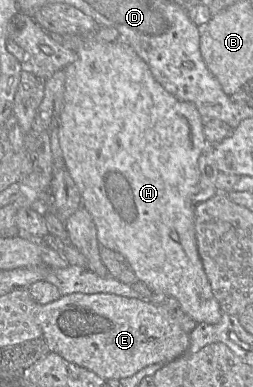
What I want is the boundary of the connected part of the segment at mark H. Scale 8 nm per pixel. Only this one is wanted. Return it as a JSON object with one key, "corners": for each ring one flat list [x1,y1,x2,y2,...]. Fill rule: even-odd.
{"corners":[[84,38,76,52,77,58,63,70,65,73,65,92,63,108,58,125,59,144,62,150,65,166,78,187,82,198,82,207,91,215,97,231,99,244,122,254,129,262,137,278,151,291,162,293,175,298,182,311,193,319,196,324,216,324,220,321,222,311,213,295,210,283,200,259,194,229,194,208,192,201,194,189,199,181,198,159,207,149,208,144,204,136,203,120,194,104,179,101,168,93,153,77,148,65,125,42,97,41]]}

